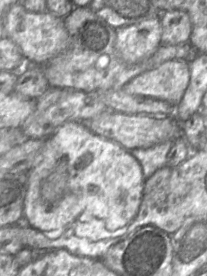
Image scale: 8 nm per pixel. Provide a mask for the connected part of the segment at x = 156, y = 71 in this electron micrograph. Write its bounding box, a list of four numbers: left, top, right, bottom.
[122,60,189,107]

